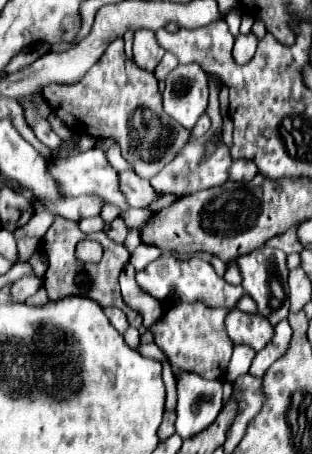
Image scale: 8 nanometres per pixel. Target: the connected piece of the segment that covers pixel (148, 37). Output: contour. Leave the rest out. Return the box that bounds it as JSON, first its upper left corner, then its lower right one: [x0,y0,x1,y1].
[133,29,165,71]

